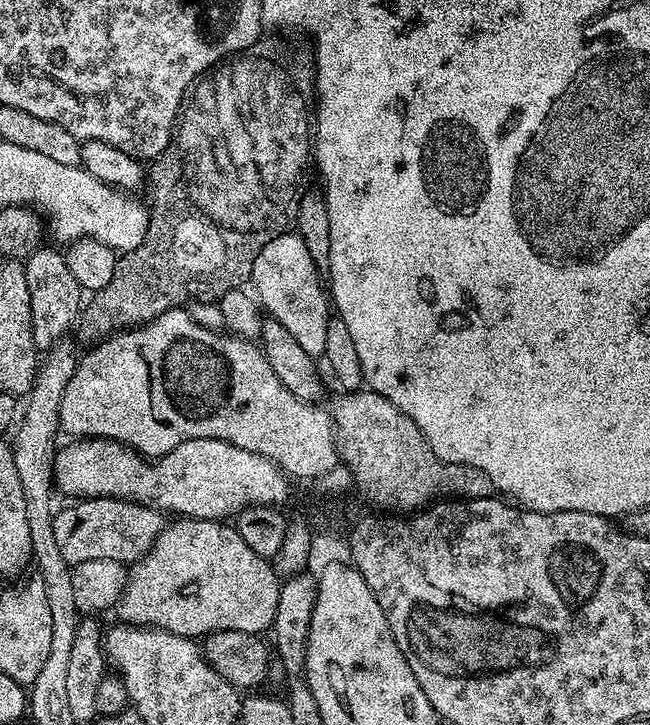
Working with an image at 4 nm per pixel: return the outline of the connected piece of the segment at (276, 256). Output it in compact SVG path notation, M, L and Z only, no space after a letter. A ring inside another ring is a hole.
M295 231L283 232L278 238L270 238L262 246L262 254L254 258L254 270L250 281L254 296L263 311L278 321L306 350L306 354L320 358L326 350L326 326L330 319L330 296L320 285L322 273L314 266L314 258L306 248L306 242Z

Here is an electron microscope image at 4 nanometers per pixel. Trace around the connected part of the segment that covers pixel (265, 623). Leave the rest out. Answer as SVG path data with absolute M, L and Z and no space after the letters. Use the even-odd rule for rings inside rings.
M176 518L172 524L165 527L164 532L156 539L156 545L149 550L142 559L137 560L134 567L128 574L128 585L118 601L120 608L119 619L123 623L133 625L137 628L161 628L167 632L173 632L179 636L189 638L203 638L209 636L212 632L221 632L222 630L238 630L239 632L255 632L264 634L271 629L272 623L276 621L276 611L278 610L278 598L280 597L280 588L282 585L281 578L276 577L277 569L271 568L269 561L265 557L254 554L246 542L236 533L235 527L231 523L221 522L218 520L194 520L191 518Z

